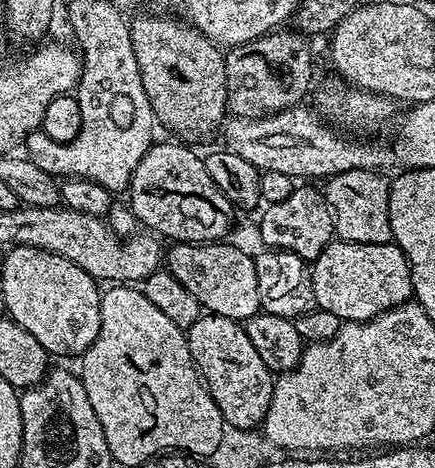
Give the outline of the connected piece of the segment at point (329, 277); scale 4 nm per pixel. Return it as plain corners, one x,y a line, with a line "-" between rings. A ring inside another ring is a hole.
331,241
310,267
314,302
347,323
363,323
388,309
411,302
414,286
410,263
397,243
344,243

